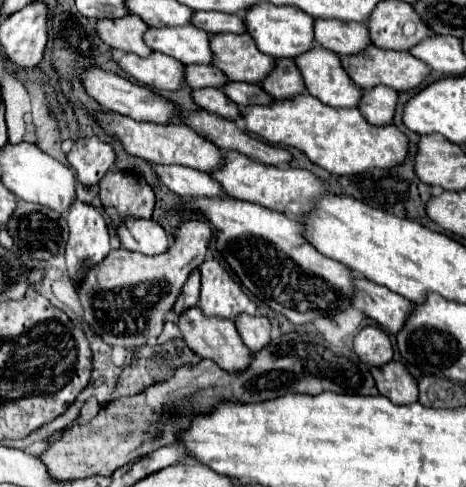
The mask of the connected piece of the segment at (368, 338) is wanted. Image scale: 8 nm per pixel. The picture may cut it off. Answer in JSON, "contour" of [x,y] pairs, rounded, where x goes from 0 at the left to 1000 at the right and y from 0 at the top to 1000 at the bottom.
{"contour":[[[785,669],[764,694],[760,694],[760,723],[777,743],[790,752],[820,752],[841,739],[841,702],[807,669]]]}

